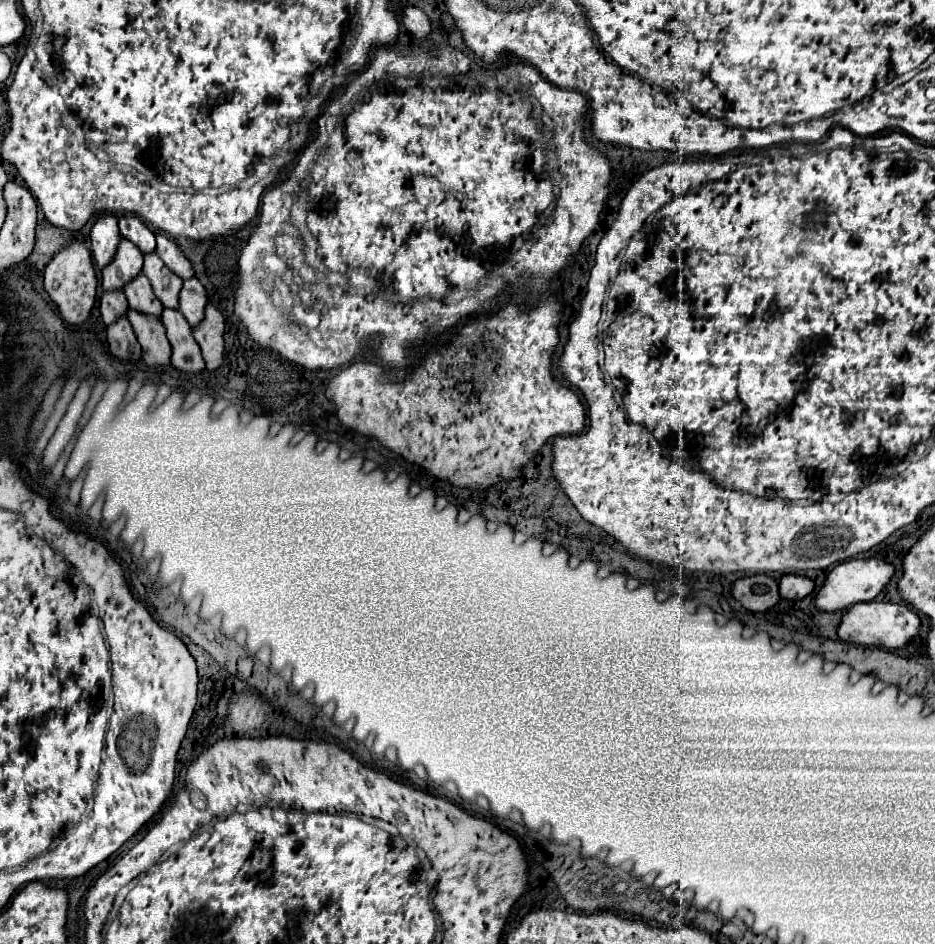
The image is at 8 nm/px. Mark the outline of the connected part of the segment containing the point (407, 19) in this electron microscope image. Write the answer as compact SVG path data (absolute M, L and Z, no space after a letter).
M402 4L400 8L402 8L400 10L402 24L406 26L406 30L412 32L416 38L426 38L430 34L430 22L428 22L426 14L412 4Z

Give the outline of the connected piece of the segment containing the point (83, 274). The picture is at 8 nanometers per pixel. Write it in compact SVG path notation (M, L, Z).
M70 242L60 252L56 252L52 256L52 260L46 264L44 290L56 302L60 316L68 324L82 324L84 320L88 320L90 310L96 302L96 286L98 286L98 280L96 280L92 256L86 250L86 246L80 244L80 242Z

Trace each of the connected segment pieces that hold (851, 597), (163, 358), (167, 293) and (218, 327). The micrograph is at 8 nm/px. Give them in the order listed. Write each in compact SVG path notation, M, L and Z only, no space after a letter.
M880 558L840 562L830 570L830 574L826 576L826 582L820 586L814 598L814 606L824 612L836 612L836 610L846 610L858 602L870 602L882 592L882 588L888 584L892 574L894 574L894 566Z
M134 308L126 310L126 316L136 332L136 338L142 346L142 358L148 366L152 364L168 364L170 362L170 342L164 334L164 324L150 316L136 312Z
M156 252L144 254L144 268L142 272L150 278L154 294L166 308L178 308L178 292L182 288L182 278L170 272L166 264L162 264Z
M208 302L204 320L192 328L192 336L202 350L202 358L208 370L216 370L222 364L224 358L222 334L224 334L224 316L212 306L212 302Z

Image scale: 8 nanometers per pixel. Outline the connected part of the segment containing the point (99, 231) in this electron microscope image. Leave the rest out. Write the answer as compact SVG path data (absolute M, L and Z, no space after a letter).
M110 214L98 216L90 230L90 240L92 240L92 256L98 268L104 268L112 260L120 240L116 218Z

